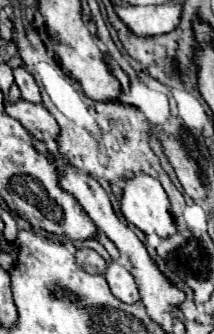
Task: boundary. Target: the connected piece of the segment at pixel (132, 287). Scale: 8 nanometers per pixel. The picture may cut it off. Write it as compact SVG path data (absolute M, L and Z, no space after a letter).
M112 262L104 276L108 280L108 286L110 286L112 294L118 300L122 300L124 304L134 304L134 302L140 300L140 294L138 294L138 288L136 288L136 280L128 272L128 268L124 268L118 262Z

